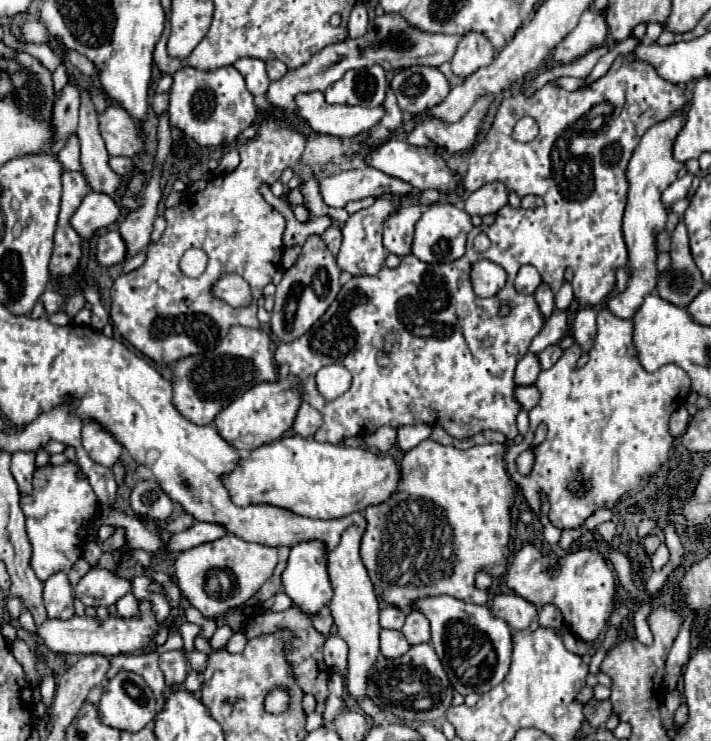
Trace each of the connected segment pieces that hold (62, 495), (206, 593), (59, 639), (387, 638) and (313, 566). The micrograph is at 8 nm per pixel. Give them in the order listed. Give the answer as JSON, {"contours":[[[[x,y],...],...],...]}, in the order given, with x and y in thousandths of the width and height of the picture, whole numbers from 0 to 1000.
{"contours":[[[[97,622],[86,630],[77,628],[66,628],[63,633],[49,636],[46,641],[46,668],[30,668],[30,687],[35,692],[38,700],[38,722],[41,730],[46,735],[46,752],[44,752],[44,765],[49,771],[49,776],[63,784],[69,776],[89,771],[97,773],[97,768],[103,765],[103,760],[114,752],[120,730],[108,725],[108,714],[114,711],[114,706],[120,700],[131,700],[134,690],[136,690],[136,668],[131,665],[131,660],[125,657],[125,649],[114,649],[108,646],[108,630]]],[[[319,719],[305,730],[269,738],[249,749],[246,754],[249,792],[255,798],[255,806],[260,806],[269,819],[280,822],[286,833],[302,835],[319,822],[339,819],[342,814],[347,814],[364,798],[364,792],[381,779],[390,757],[392,754],[387,738],[376,738],[367,733],[347,733],[328,719]]],[[[195,814],[198,822],[198,833],[195,835],[170,835],[170,833],[153,833],[145,843],[139,843],[134,838],[134,833],[122,835],[122,833],[103,833],[94,838],[86,835],[69,835],[60,843],[52,846],[52,857],[60,862],[60,868],[75,879],[75,881],[86,881],[86,884],[97,884],[97,881],[111,881],[111,884],[148,884],[148,887],[159,887],[159,884],[170,884],[170,881],[184,881],[184,879],[195,879],[201,873],[210,873],[215,865],[215,854],[224,849],[218,830],[212,825],[210,814]]],[[[544,849],[536,852],[536,881],[544,889],[564,887],[570,879],[575,879],[575,873],[578,870],[572,868],[572,862],[567,860],[564,852],[544,852]]],[[[443,727],[443,730],[418,733],[415,738],[409,738],[404,765],[401,765],[398,776],[395,776],[395,781],[398,781],[401,800],[412,808],[412,814],[418,819],[423,819],[426,825],[435,825],[435,827],[451,825],[451,819],[468,803],[463,773],[460,773],[460,741],[457,741],[457,733]]]]}

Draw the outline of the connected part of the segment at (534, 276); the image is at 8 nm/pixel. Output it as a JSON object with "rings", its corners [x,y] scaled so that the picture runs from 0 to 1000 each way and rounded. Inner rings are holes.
{"rings":[[[736,358],[727,368],[727,377],[724,377],[724,390],[730,395],[738,395],[738,398],[747,398],[761,382],[761,371],[758,366],[750,360],[750,358]]]}

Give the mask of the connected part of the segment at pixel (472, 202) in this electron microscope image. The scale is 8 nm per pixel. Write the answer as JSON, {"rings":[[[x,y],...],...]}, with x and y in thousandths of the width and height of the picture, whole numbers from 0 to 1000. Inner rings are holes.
{"rings":[[[688,247],[688,250],[679,250],[677,255],[665,258],[657,271],[654,271],[654,285],[660,290],[674,290],[674,293],[682,293],[682,290],[691,290],[691,287],[699,287],[705,279],[713,277],[713,260],[710,260],[710,252],[705,247]]]}

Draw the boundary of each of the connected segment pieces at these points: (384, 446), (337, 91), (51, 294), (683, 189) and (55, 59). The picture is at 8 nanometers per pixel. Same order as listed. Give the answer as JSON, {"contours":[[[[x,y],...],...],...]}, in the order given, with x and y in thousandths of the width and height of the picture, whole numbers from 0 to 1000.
{"contours":[[[[536,576],[530,584],[516,587],[513,598],[519,606],[533,606],[536,611],[544,611],[553,601],[556,601],[556,590],[558,590],[558,579],[553,576]]],[[[533,88],[513,93],[494,93],[460,117],[457,136],[463,142],[505,142],[505,144],[533,144],[541,134],[541,96]]],[[[63,393],[63,395],[58,398],[58,406],[60,406],[60,412],[63,412],[66,425],[75,425],[75,422],[86,420],[86,417],[89,417],[89,409],[91,409],[91,404],[89,404],[83,395],[77,395],[77,393]]],[[[966,233],[966,236],[961,236],[958,242],[947,244],[947,247],[932,258],[932,266],[930,266],[932,277],[935,277],[935,279],[944,279],[949,271],[961,269],[961,266],[969,260],[969,255],[972,255],[972,244],[975,244],[975,236],[972,236],[972,233]]],[[[32,54],[30,57],[32,58],[35,70],[52,78],[72,97],[86,85],[84,73],[69,61],[38,59]]]]}

